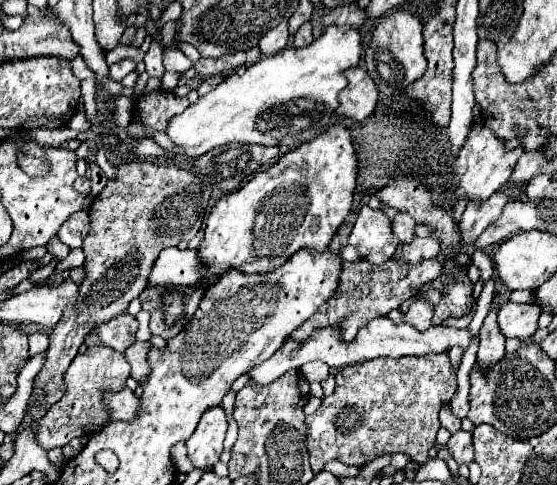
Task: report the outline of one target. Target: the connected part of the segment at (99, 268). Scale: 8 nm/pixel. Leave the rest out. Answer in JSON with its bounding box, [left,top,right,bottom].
[34,162,214,406]

